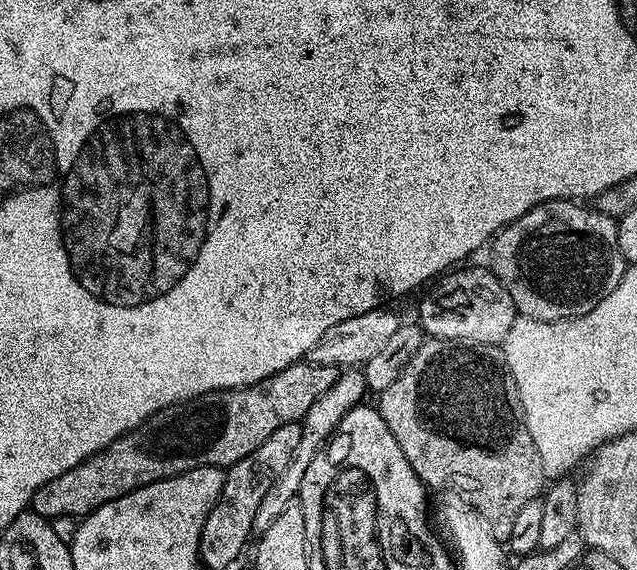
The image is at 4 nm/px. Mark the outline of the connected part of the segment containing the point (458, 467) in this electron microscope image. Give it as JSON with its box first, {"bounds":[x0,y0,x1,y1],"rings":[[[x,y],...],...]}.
{"bounds":[378,337,546,539],"rings":[[[429,337],[402,367],[398,378],[378,394],[378,400],[386,428],[394,432],[398,448],[402,448],[406,460],[410,460],[410,468],[414,468],[425,487],[449,486],[457,490],[460,493],[457,495],[492,525],[497,538],[508,539],[514,516],[530,500],[541,497],[546,475],[542,456],[538,456],[538,448],[534,448],[534,440],[530,440],[524,423],[520,397],[503,349],[482,345],[469,348],[451,340]]]}

